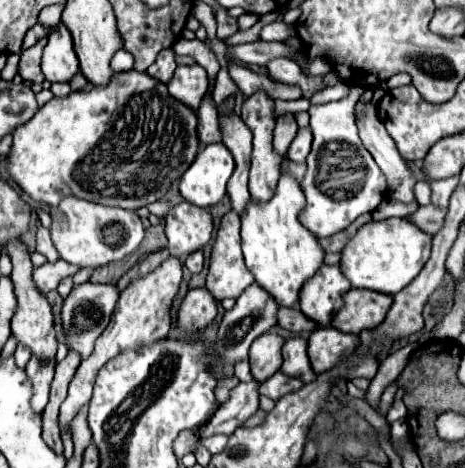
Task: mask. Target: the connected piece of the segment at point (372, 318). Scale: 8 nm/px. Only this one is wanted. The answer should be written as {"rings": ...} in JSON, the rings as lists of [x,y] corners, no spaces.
{"rings":[[[350,289],[344,297],[344,307],[332,319],[332,327],[354,335],[364,329],[374,329],[384,321],[390,305],[392,295],[370,289]]]}

